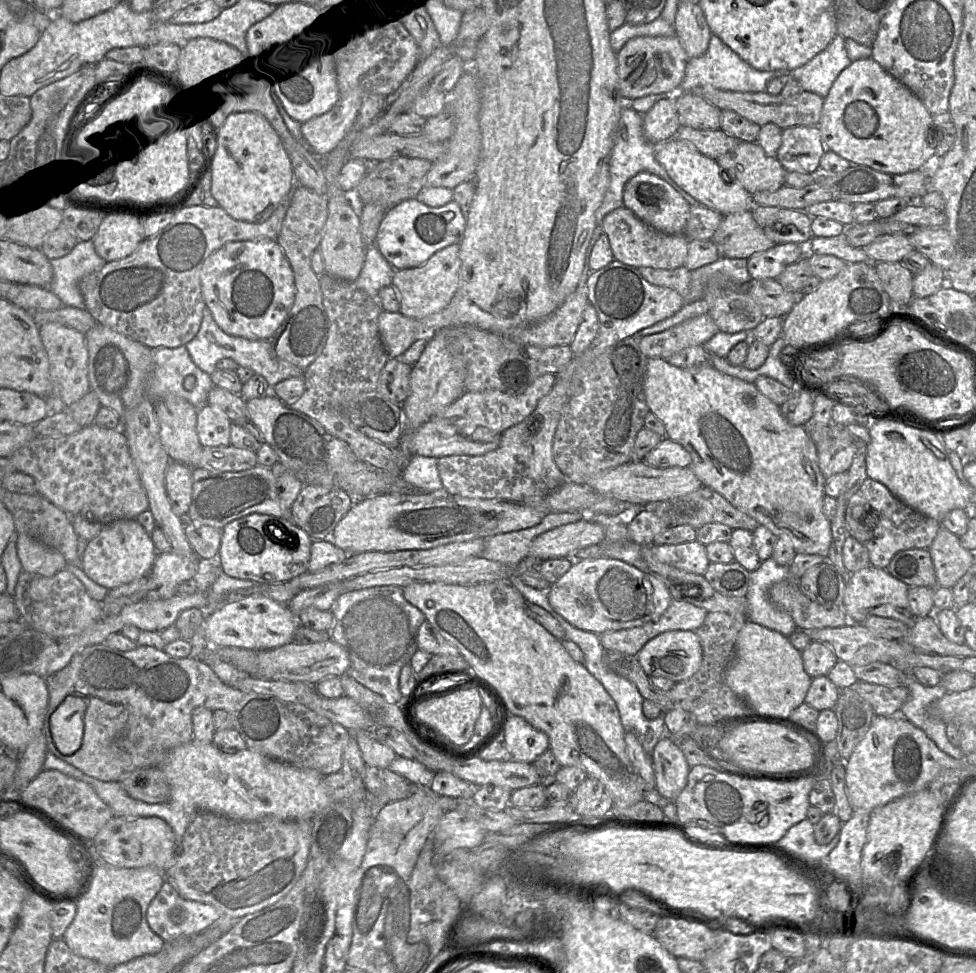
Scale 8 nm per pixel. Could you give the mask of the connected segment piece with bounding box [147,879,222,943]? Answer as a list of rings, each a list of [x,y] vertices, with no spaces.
[[[166,879],[148,907],[147,922],[154,933],[163,938],[165,943],[169,943],[182,936],[198,934],[206,930],[221,915],[222,913],[210,904],[183,898],[174,885]]]

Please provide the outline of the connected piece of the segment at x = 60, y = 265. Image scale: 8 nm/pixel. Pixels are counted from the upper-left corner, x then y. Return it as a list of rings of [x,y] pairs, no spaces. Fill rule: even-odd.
[[[78,241],[69,254],[51,259],[50,263],[53,278],[48,289],[63,305],[85,309],[79,282],[84,276],[99,271],[107,263],[96,253],[93,241]]]

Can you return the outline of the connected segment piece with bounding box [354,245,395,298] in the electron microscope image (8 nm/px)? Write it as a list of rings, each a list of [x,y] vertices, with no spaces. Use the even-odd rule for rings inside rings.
[[[370,245],[366,247],[363,267],[354,284],[371,297],[377,298],[378,292],[383,287],[392,285],[394,271],[395,269],[380,250],[376,246]]]

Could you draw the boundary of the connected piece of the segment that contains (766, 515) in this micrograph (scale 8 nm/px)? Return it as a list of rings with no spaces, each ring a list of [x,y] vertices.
[[[648,358],[644,380],[644,393],[650,412],[663,423],[666,437],[679,443],[689,452],[692,458],[690,468],[701,481],[702,486],[709,487],[721,494],[733,506],[753,517],[758,524],[766,526],[777,537],[788,539],[797,553],[827,556],[832,540],[830,520],[824,515],[822,510],[823,498],[826,495],[824,493],[824,486],[827,478],[824,477],[820,470],[816,445],[809,437],[804,426],[790,424],[782,415],[780,406],[763,395],[754,383],[724,374],[712,365],[679,368],[671,365],[662,358]]]

